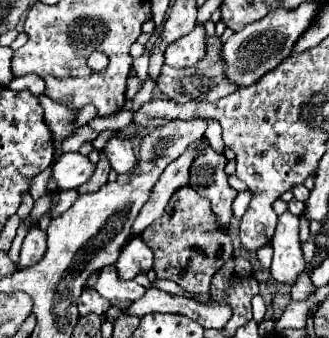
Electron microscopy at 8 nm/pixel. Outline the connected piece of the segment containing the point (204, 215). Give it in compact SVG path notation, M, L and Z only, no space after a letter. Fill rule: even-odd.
M184 186L172 194L164 216L142 234L146 246L154 252L152 270L156 278L174 280L190 294L206 294L210 290L212 274L232 258L232 242L228 234L212 234L212 230L208 230L208 222L212 222L210 202L196 190Z

